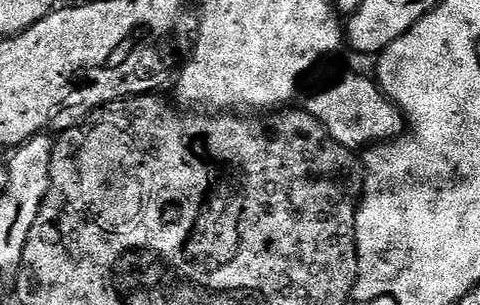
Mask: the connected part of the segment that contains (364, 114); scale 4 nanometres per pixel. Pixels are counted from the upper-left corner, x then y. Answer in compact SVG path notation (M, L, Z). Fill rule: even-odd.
M343 76L336 84L313 93L305 108L320 120L333 138L337 138L337 142L341 142L341 146L352 150L366 150L405 132L403 113L372 77L370 80L367 76Z

